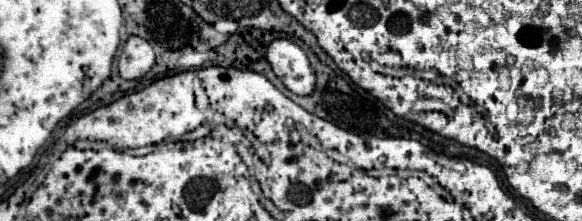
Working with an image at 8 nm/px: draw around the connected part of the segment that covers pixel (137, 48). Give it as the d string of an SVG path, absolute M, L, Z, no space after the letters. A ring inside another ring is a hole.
M129 37L119 55L119 73L123 79L143 77L155 63L155 53L151 45L141 37Z

